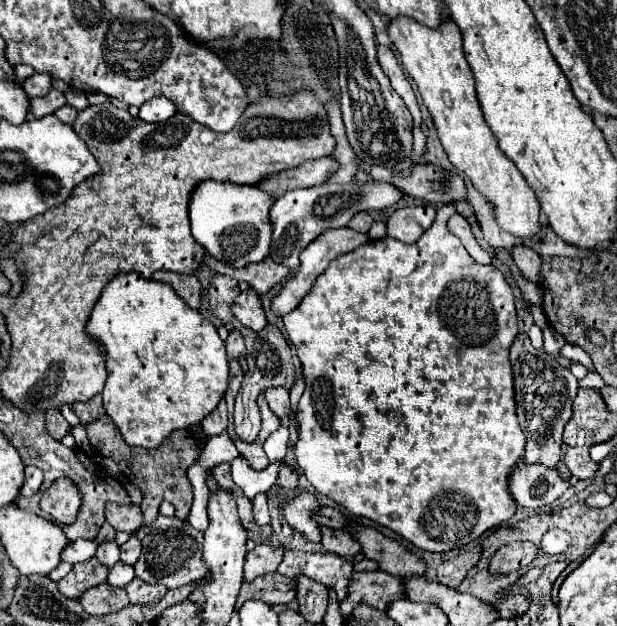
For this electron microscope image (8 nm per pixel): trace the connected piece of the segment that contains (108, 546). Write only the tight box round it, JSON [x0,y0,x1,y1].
[95,542,119,568]

